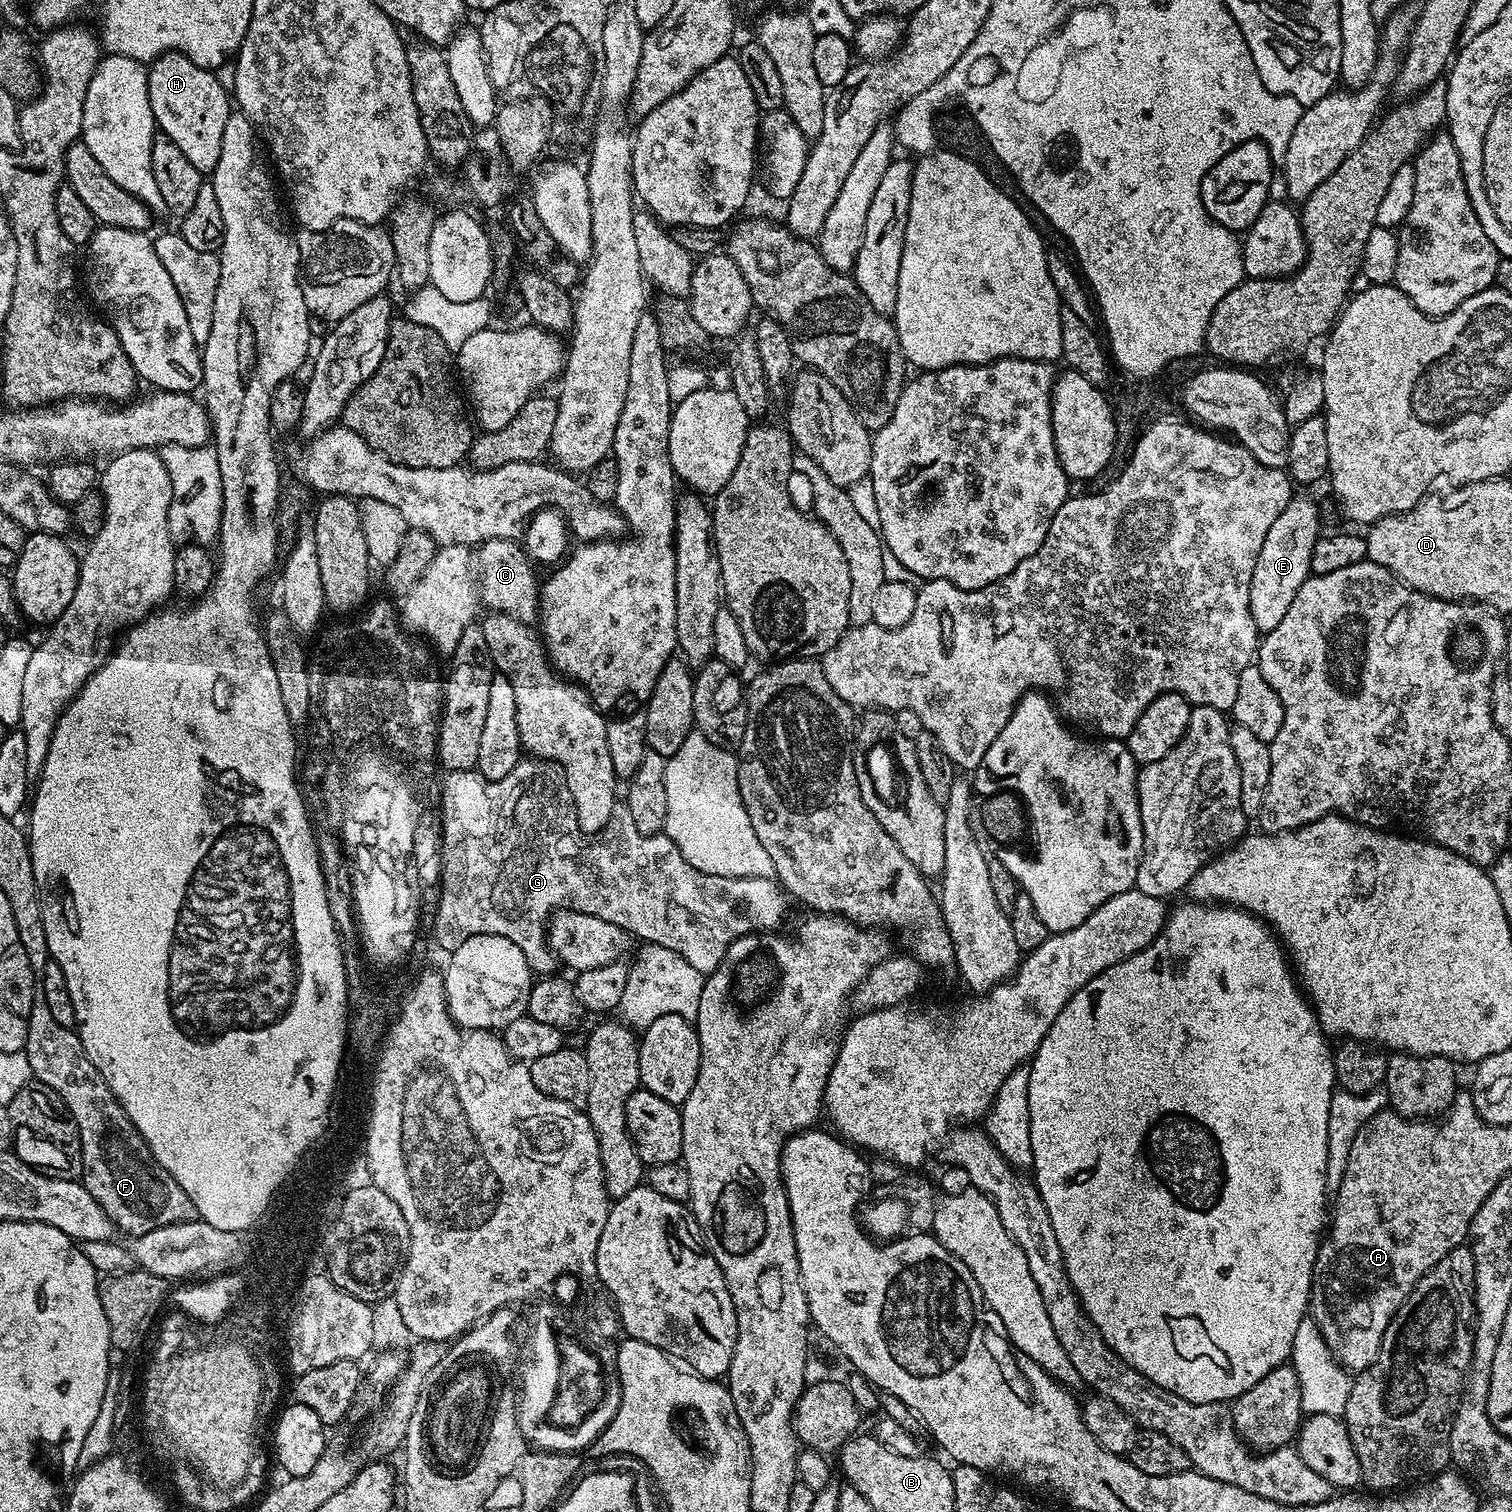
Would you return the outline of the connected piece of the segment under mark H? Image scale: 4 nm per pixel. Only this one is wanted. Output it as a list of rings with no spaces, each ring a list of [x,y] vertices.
[[[167,52],[147,65],[150,110],[154,110],[157,129],[186,154],[201,174],[211,174],[222,154],[222,134],[230,111],[230,92],[220,85],[215,71],[194,66],[181,52]]]

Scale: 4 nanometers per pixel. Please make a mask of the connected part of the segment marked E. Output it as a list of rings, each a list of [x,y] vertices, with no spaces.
[[[1293,495],[1286,510],[1270,525],[1266,542],[1262,542],[1262,550],[1258,550],[1258,562],[1254,562],[1254,578],[1250,578],[1250,614],[1257,633],[1274,630],[1286,610],[1290,610],[1294,594],[1298,594],[1302,582],[1306,582],[1311,573],[1310,554],[1314,554],[1314,542],[1321,535],[1319,506],[1308,496]]]

